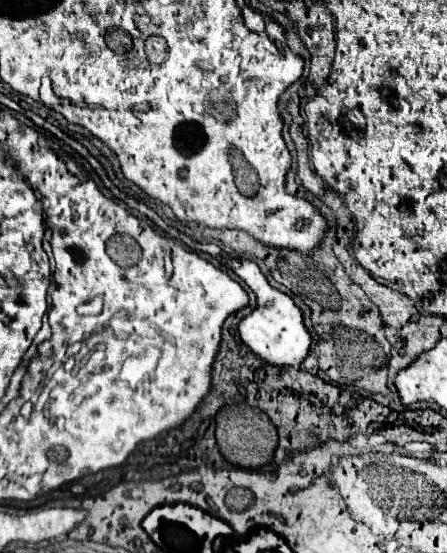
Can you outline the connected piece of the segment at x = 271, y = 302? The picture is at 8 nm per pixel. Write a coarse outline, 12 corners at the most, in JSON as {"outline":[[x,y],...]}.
{"outline":[[251,260],[235,274],[257,308],[239,336],[269,366],[301,368],[311,334],[285,292]]}

